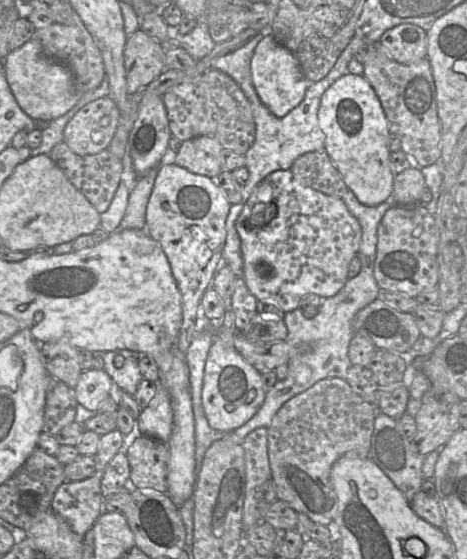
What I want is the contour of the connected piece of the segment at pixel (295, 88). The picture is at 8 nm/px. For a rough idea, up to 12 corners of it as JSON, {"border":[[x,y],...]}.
{"border":[[265,35],[251,59],[253,85],[278,118],[310,82],[296,56]]}

